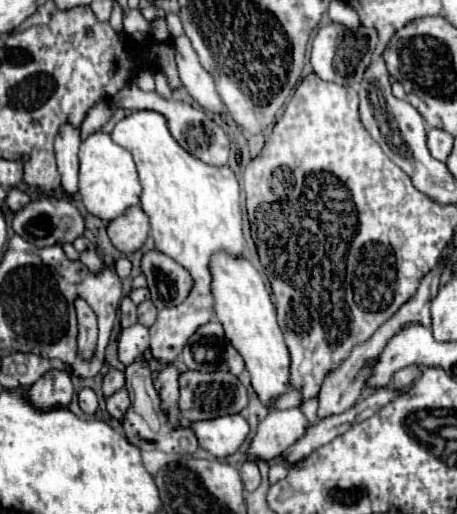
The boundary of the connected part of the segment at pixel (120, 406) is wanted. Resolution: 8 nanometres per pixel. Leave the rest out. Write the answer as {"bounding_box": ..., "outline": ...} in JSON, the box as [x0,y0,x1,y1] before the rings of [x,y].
{"bounding_box":[107,388,129,418],"outline":[[[125,388],[117,390],[113,396],[107,398],[107,412],[111,414],[111,418],[123,418],[125,410],[129,408],[129,392]]]}

